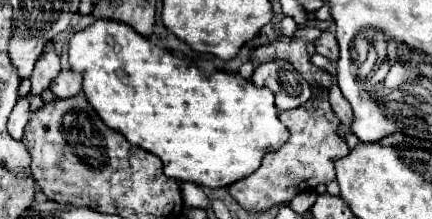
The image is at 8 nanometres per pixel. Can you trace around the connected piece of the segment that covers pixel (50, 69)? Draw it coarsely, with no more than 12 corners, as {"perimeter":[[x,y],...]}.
{"perimeter":[[53,45],[37,59],[31,73],[31,95],[47,91],[59,75]]}

